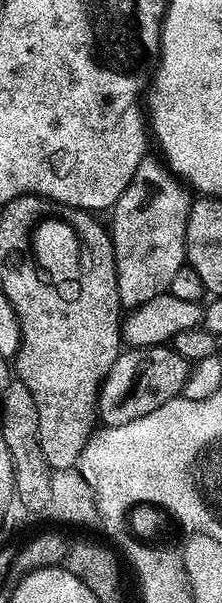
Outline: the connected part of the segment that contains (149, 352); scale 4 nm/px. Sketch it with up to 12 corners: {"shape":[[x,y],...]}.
{"shape":[[168,345],[126,349],[101,383],[122,426],[180,395],[191,363]]}

